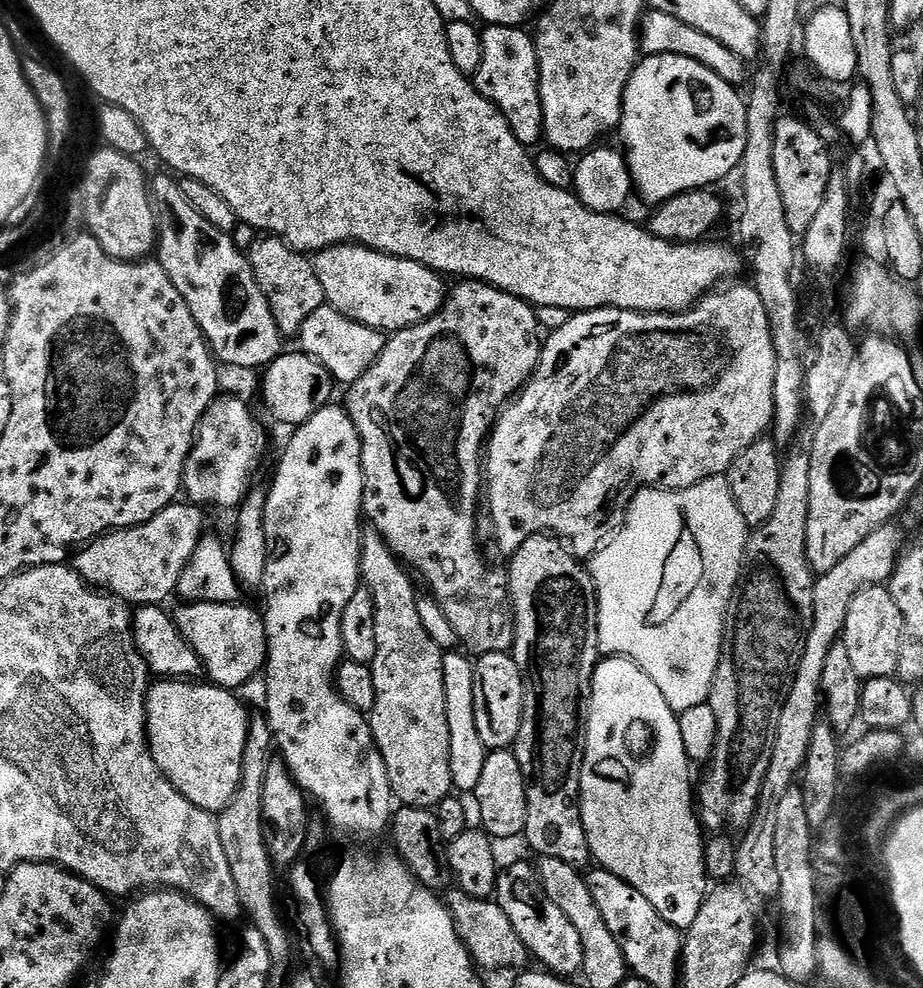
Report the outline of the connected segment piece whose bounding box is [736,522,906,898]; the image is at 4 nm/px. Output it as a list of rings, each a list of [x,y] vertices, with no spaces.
[[[895,523],[884,524],[874,534],[870,534],[861,544],[854,546],[834,570],[819,573],[814,586],[814,626],[810,630],[810,638],[806,642],[806,650],[802,662],[798,666],[798,674],[794,678],[794,686],[786,698],[786,706],[782,706],[782,718],[778,721],[778,738],[774,746],[774,759],[770,762],[770,770],[766,774],[766,782],[762,786],[760,805],[752,825],[744,829],[742,839],[736,846],[736,876],[757,897],[780,895],[778,880],[778,862],[774,838],[778,834],[778,802],[786,798],[786,794],[797,783],[803,773],[810,750],[811,736],[817,721],[822,716],[822,669],[826,666],[826,658],[830,650],[843,637],[846,626],[846,614],[850,610],[850,602],[863,590],[884,586],[891,581],[892,572],[906,547],[906,539],[895,528]]]

